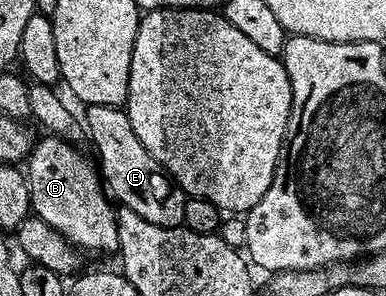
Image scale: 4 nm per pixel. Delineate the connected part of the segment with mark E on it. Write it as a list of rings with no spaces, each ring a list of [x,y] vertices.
[[[90,105],[86,111],[85,135],[89,143],[91,139],[96,153],[99,154],[97,170],[106,190],[113,196],[114,202],[123,203],[119,205],[145,217],[145,221],[153,225],[180,226],[185,217],[188,196],[163,170],[161,164],[149,153],[149,149],[141,145],[137,133],[133,133],[133,125],[129,121],[126,110],[123,107],[109,105]]]

